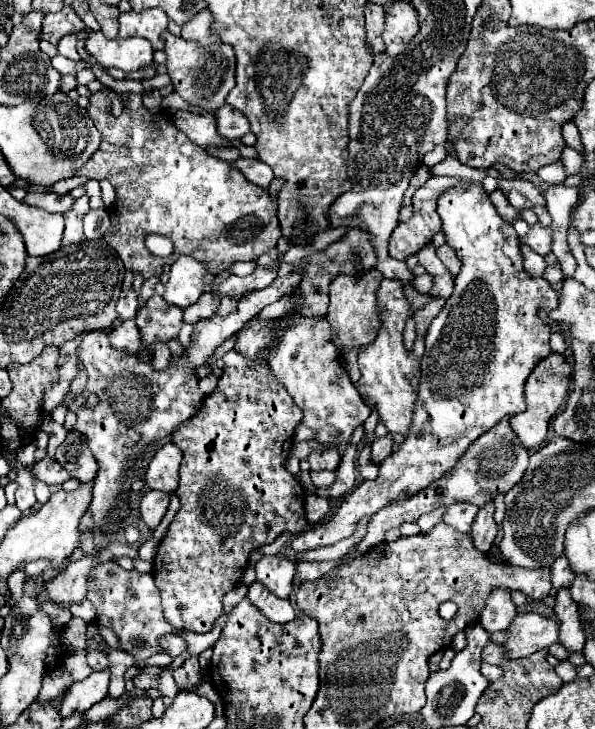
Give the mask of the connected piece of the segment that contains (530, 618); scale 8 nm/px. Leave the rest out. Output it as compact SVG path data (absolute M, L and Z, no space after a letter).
M534 612L518 614L510 624L510 630L506 630L508 638L502 644L506 648L506 658L526 658L536 650L552 646L558 642L558 628L560 626L554 618L544 618Z

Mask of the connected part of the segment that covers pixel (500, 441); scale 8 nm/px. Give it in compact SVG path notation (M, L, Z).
M502 418L498 426L490 428L478 442L470 444L470 450L462 454L458 460L458 466L454 470L448 470L438 482L432 482L426 490L420 490L414 494L414 498L406 498L406 502L394 502L394 506L386 506L386 510L380 510L370 518L368 522L368 534L366 538L356 546L358 556L366 554L372 546L384 542L384 532L390 528L398 528L404 522L416 522L424 512L436 510L440 506L448 506L452 502L470 502L476 506L486 506L486 498L494 500L496 494L506 494L524 474L528 468L528 450L520 446L514 430L510 428L508 418Z

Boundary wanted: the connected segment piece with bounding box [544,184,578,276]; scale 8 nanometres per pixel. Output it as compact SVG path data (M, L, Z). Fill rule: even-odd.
M556 184L544 192L544 198L546 198L546 208L550 212L550 218L552 218L552 226L550 226L552 238L554 238L552 252L556 254L564 276L572 276L576 268L576 260L568 252L566 232L570 224L570 208L578 200L578 188L566 188L562 184Z

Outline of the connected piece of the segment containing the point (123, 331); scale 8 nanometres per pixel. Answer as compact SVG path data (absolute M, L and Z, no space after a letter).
M134 318L120 322L116 328L110 330L108 336L114 348L126 352L138 352L138 346L142 346L142 342L138 342L138 326L134 326Z

